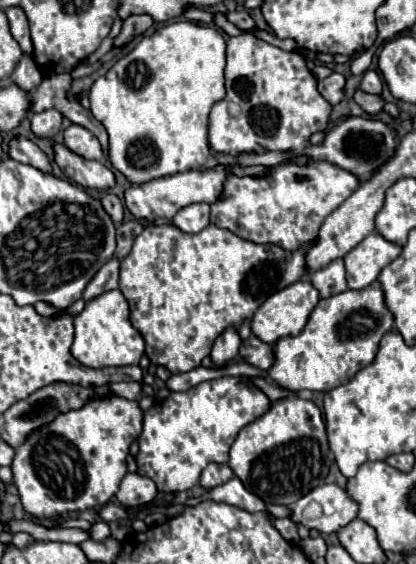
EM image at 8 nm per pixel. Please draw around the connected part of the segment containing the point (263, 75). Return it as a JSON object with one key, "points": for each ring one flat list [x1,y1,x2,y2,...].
{"points":[[242,33,226,41,226,97,216,101,210,111,208,143,212,151,220,153,266,153,266,151,302,151,310,141,312,133,324,131,332,105,318,93,316,77,308,71,306,61,300,53,282,51,254,33]]}

